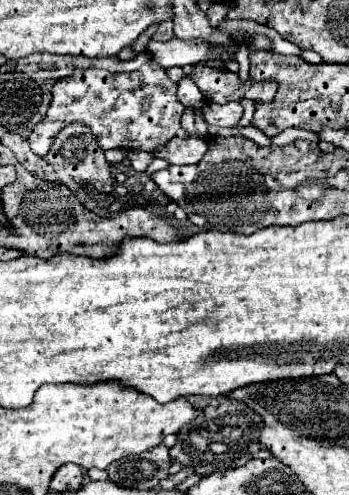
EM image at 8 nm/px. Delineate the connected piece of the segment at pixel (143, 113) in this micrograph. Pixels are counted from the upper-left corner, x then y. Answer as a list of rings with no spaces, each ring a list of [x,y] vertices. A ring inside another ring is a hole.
[[[153,62],[143,64],[139,70],[129,72],[129,74],[125,74],[125,72],[117,74],[117,72],[109,72],[109,70],[97,70],[97,68],[77,70],[73,76],[55,82],[53,102],[47,110],[47,116],[35,126],[33,134],[29,136],[29,144],[37,156],[45,156],[51,150],[53,138],[59,134],[59,130],[63,130],[65,126],[69,126],[73,122],[79,122],[91,130],[91,134],[95,136],[95,142],[103,150],[121,148],[121,150],[155,152],[177,134],[177,130],[181,128],[183,110],[185,110],[185,106],[177,100],[177,84],[171,82],[167,78],[165,70]]]

